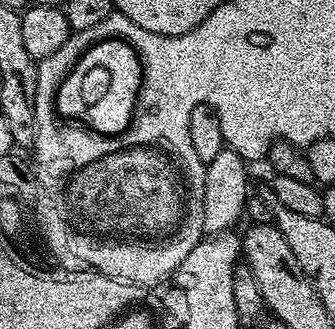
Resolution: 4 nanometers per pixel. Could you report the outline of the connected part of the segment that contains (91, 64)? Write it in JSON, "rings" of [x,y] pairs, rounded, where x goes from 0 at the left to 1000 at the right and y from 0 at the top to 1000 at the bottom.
{"rings":[[[370,106],[299,109],[293,119],[269,122],[203,198],[188,231],[176,234],[176,252],[164,255],[164,277],[155,280],[161,353],[218,386],[236,365],[257,359],[260,316],[287,316],[301,337],[346,340],[355,353],[337,356],[334,365],[296,353],[287,365],[242,368],[233,392],[248,398],[251,410],[319,419],[340,416],[349,401],[385,395],[391,356],[382,347],[409,334],[409,286],[421,240],[409,140],[388,128],[391,122]]]}

